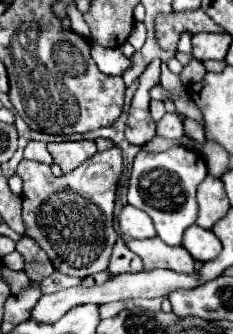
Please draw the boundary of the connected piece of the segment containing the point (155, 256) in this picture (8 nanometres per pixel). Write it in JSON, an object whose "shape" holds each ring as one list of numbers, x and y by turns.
{"shape":[[123,238,127,242,127,248,135,252,141,260,145,270,155,268,169,268,175,272,195,272,195,260,183,246,171,248,161,238,147,238,147,240,135,240,135,238]]}

